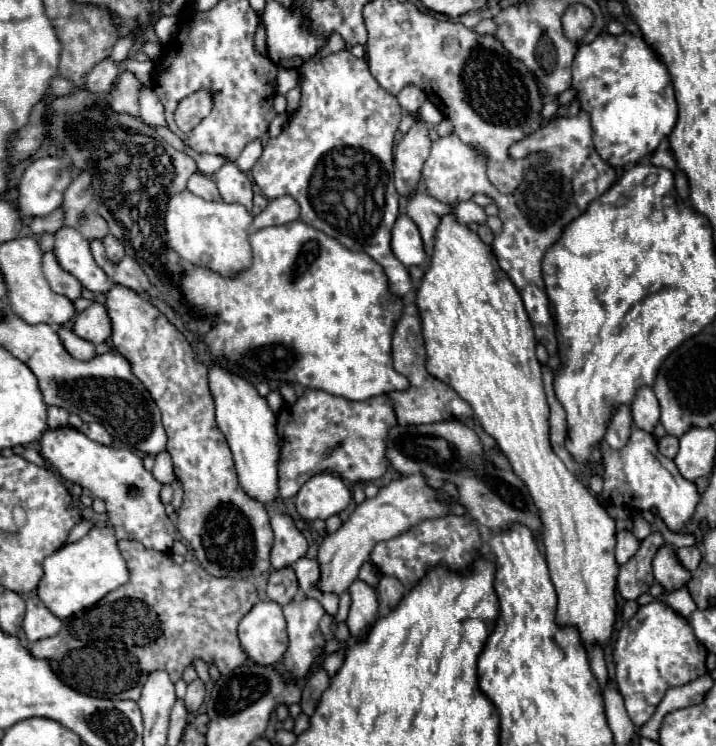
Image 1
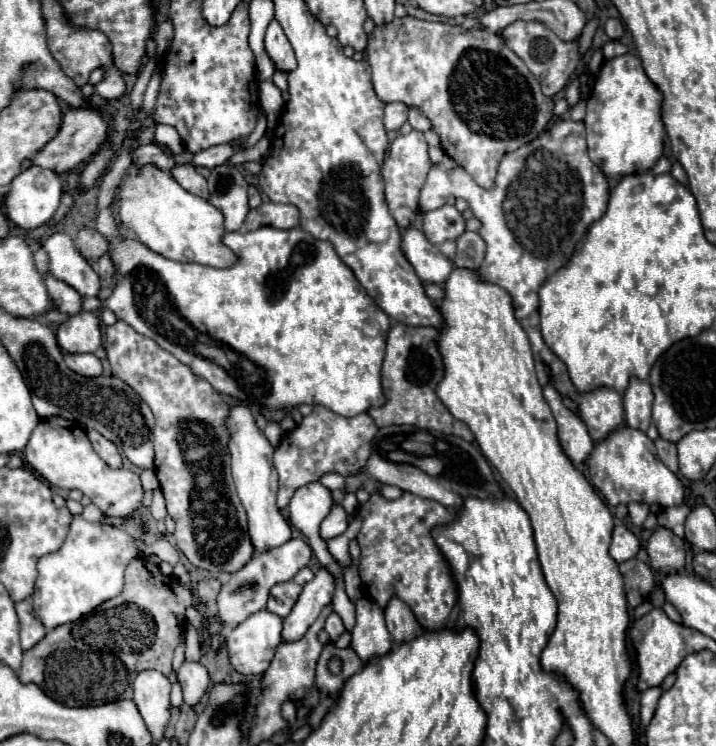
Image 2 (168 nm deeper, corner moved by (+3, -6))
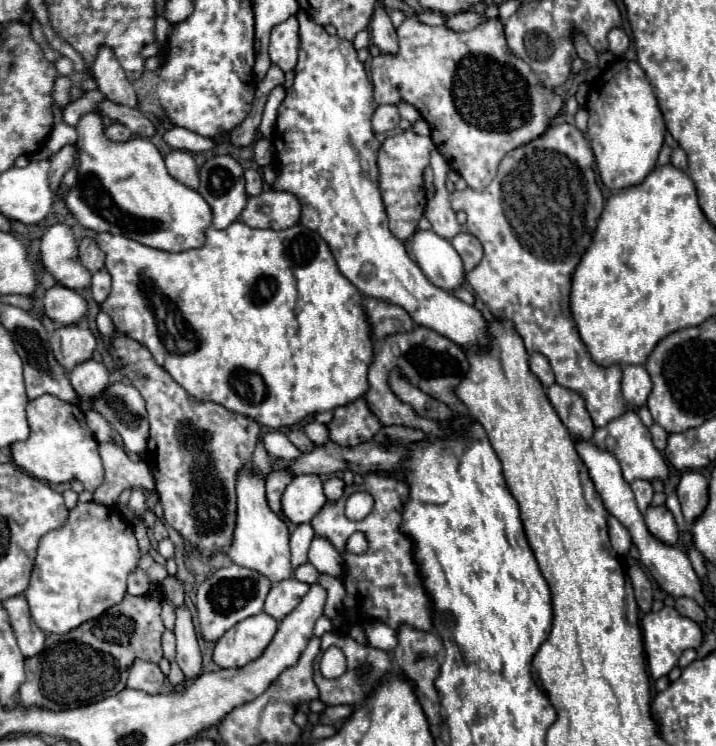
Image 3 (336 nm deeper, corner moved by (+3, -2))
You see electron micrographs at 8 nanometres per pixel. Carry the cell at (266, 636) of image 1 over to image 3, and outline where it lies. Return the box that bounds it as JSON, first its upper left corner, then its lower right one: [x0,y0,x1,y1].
[214,612,278,668]

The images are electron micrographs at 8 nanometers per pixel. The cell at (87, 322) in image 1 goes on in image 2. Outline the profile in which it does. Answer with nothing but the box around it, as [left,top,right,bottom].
[56,310,102,352]

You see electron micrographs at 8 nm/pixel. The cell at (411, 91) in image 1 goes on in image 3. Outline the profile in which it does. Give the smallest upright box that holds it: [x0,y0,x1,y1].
[372,104,400,132]

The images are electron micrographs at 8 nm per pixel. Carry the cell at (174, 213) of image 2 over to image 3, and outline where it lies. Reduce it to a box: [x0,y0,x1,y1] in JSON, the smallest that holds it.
[66,112,212,252]

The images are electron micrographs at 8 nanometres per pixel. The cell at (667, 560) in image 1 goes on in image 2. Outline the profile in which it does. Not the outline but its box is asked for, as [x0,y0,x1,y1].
[648,526,684,574]

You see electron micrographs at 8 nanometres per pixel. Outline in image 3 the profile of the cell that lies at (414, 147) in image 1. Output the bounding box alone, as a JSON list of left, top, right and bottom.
[378,128,434,240]

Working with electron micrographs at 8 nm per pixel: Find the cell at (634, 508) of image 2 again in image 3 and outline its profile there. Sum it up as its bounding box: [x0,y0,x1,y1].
[632,480,652,514]

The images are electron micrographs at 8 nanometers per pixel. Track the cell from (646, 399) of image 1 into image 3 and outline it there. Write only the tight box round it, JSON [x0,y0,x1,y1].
[622,366,652,410]

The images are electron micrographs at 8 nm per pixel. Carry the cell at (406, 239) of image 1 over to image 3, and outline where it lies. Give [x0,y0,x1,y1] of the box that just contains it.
[412,230,464,290]

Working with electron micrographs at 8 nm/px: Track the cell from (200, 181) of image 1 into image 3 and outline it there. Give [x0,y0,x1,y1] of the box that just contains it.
[166,150,200,188]

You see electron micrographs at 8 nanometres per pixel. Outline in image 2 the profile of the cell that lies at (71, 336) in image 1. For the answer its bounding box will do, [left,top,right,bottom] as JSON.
[64,354,102,376]

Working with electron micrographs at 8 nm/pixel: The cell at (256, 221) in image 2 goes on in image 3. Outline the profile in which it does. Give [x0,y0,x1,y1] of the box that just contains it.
[242,190,300,228]

